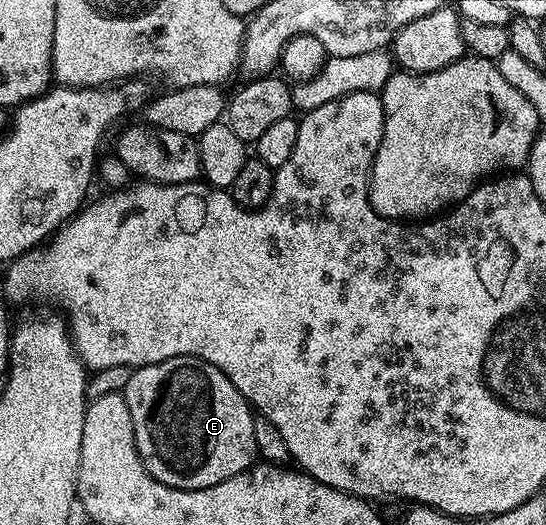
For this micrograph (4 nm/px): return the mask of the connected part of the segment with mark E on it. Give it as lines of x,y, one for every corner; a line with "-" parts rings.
174,357
173,359
165,359
161,363
138,366
132,372
129,383
121,392
125,403
129,407
129,415
133,419
135,446
139,452
143,469
153,479
157,479
174,489
204,489
205,487
213,487
241,471
250,469
256,460
257,454
255,451
255,440
253,439
253,423
255,422
256,414
251,406
248,405
247,400
241,395
241,391
237,391
237,387
233,387
233,383
229,383
227,376
217,367
213,367
207,361
200,359
200,357

